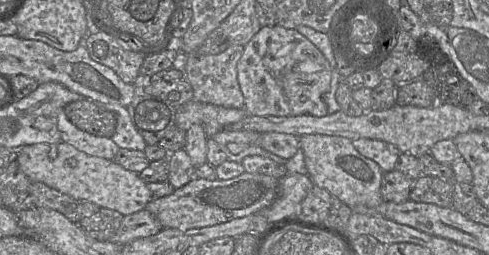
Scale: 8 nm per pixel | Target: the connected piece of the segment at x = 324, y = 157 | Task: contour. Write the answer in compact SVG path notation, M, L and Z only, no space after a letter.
M308 134L299 137L299 147L303 152L307 175L313 184L328 191L349 207L376 207L384 202L381 195L381 184L384 175L380 166L371 159L360 154L350 139Z

